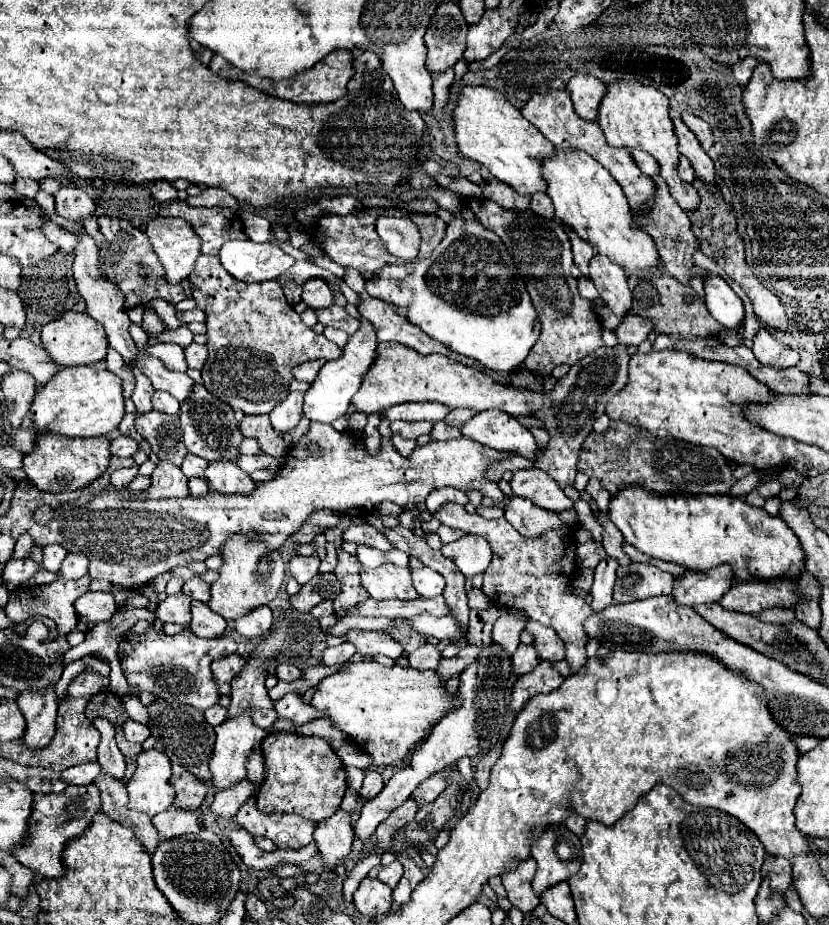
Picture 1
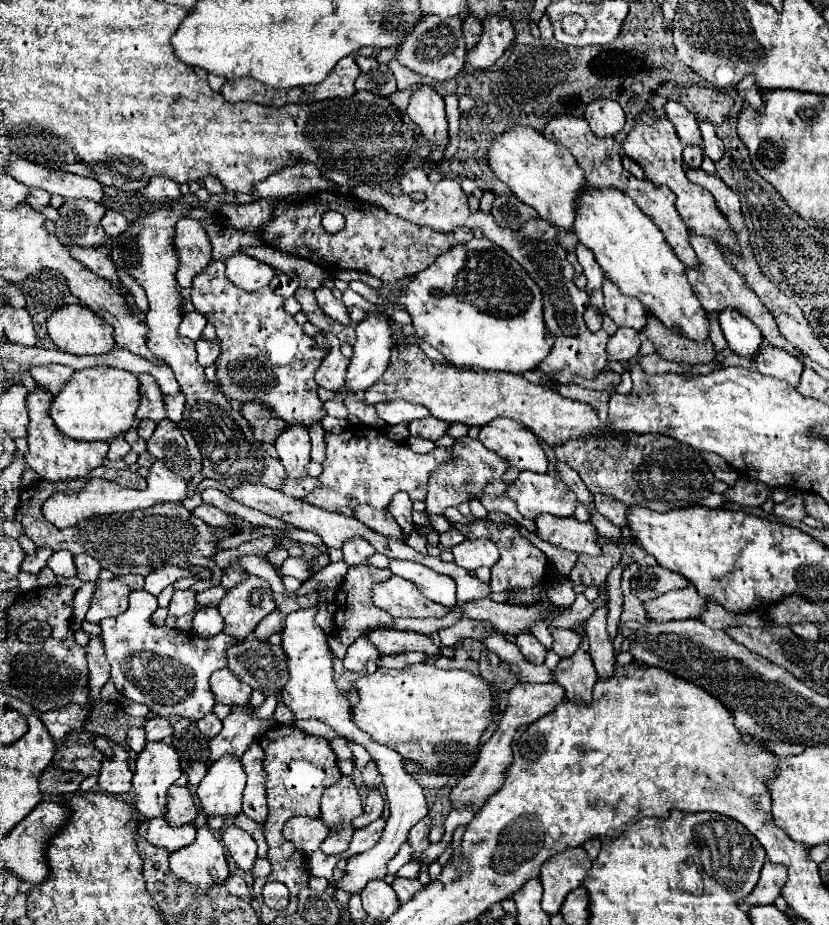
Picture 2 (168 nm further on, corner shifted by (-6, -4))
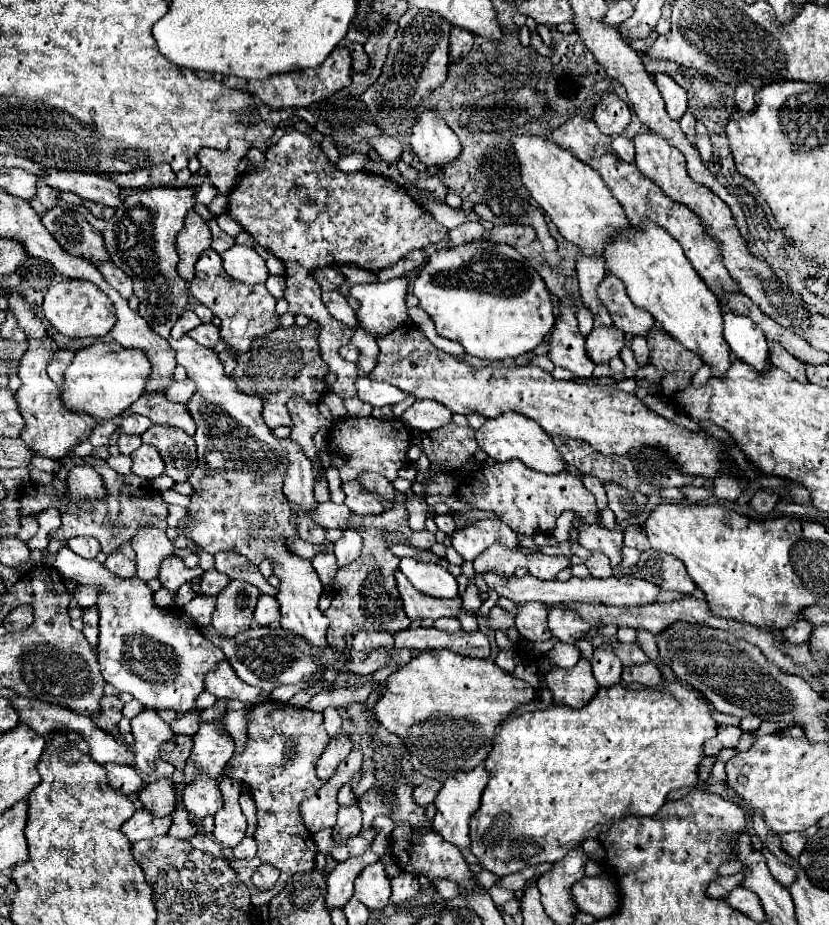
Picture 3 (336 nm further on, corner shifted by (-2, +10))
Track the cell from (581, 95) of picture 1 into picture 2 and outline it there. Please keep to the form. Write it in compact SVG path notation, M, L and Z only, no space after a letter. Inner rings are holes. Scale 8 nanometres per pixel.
M598 98L590 104L590 108L586 108L586 122L596 136L614 138L624 128L626 114L616 100Z

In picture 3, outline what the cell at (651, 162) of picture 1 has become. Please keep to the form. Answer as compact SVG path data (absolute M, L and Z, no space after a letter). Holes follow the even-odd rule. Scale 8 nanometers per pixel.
M616 136L616 138L612 140L612 148L614 148L614 152L616 152L622 160L634 164L634 144L632 144L632 140L628 140L628 138L624 138L624 136Z

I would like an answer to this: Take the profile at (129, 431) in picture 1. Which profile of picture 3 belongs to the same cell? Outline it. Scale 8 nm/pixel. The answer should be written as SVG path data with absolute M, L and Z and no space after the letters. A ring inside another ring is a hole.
M120 432L118 448L120 448L122 454L132 454L140 444L142 444L140 436L134 436L134 434L122 434L122 432Z

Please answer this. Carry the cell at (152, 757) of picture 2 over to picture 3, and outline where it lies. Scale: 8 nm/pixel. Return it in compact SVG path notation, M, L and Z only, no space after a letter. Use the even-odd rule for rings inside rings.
M144 710L132 718L132 736L134 768L142 774L152 774L156 770L156 760L160 758L162 744L172 742L176 734L154 710Z

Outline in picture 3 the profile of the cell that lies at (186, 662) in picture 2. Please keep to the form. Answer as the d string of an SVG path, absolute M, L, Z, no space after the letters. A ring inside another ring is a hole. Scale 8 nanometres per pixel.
M60 548L52 564L64 578L80 584L100 584L100 642L98 664L102 676L118 692L132 694L144 708L170 708L180 714L196 706L196 698L204 692L204 676L218 660L224 660L220 648L204 638L188 614L180 608L160 608L150 602L150 586L138 576L120 580L110 574L100 562L84 560L70 548Z

